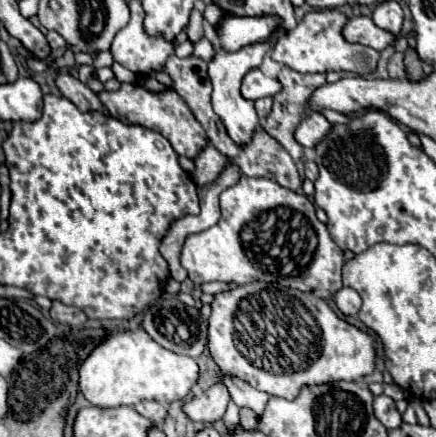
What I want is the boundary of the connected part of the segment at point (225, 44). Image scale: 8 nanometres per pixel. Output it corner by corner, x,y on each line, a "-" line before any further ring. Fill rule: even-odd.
226,16
218,26
220,46
228,52
236,52
242,46
264,42
272,36
278,26
276,16
260,16
260,18
234,18

